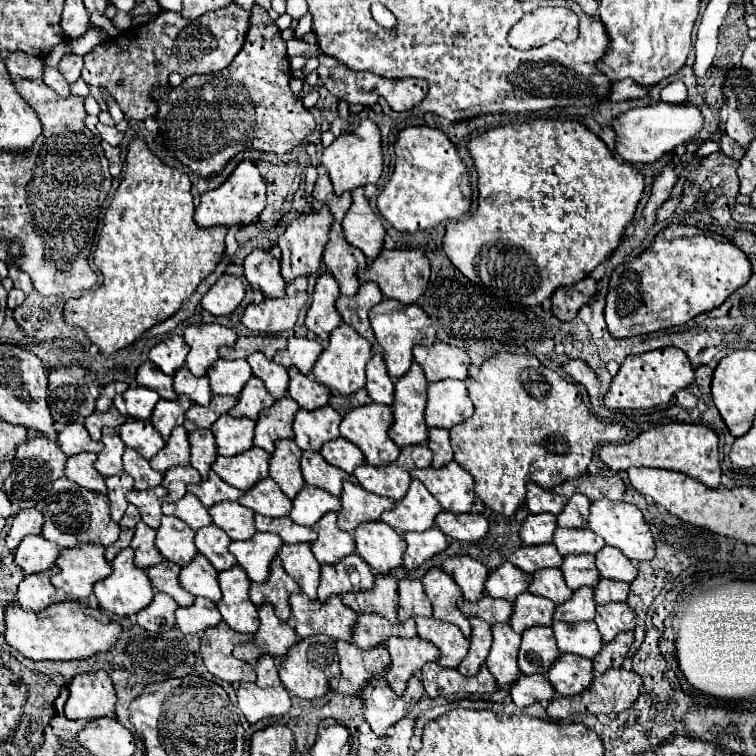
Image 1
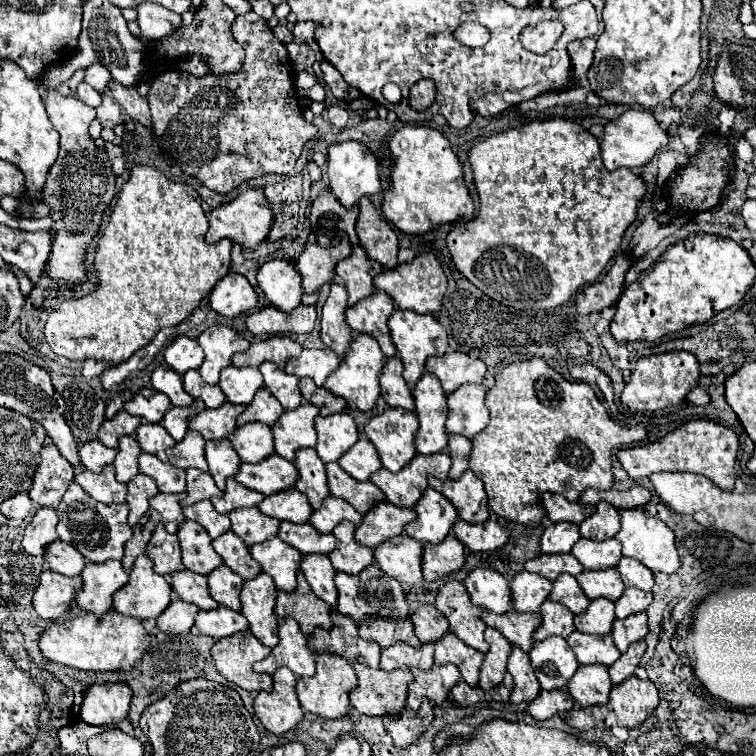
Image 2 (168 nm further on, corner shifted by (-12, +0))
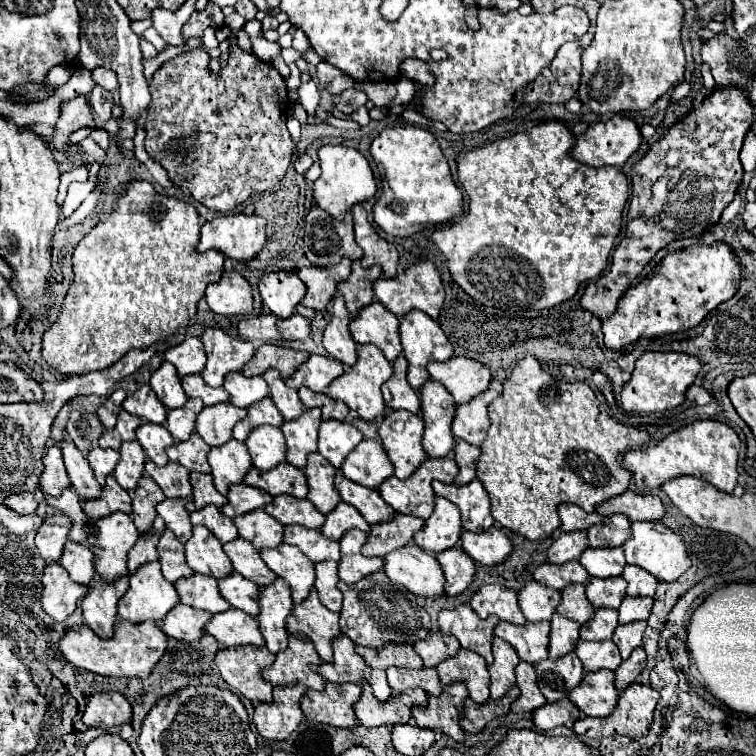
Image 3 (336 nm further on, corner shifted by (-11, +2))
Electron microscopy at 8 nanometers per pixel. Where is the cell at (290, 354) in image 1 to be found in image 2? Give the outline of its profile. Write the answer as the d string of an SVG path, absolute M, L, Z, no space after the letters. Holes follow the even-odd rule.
M304 349L300 357L288 361L284 371L296 377L310 377L318 387L322 387L326 377L336 371L338 365L340 357L330 349Z

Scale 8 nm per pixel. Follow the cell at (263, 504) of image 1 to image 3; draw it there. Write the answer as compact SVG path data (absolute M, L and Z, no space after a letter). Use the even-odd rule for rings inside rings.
M291 495L273 497L265 511L283 525L303 525L311 529L319 529L325 519L325 515L319 513L309 499L295 499Z

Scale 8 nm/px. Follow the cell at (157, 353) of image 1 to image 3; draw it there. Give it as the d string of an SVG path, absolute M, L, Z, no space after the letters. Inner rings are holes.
M189 337L183 343L167 349L165 359L177 367L179 377L201 373L205 367L203 343L197 337Z

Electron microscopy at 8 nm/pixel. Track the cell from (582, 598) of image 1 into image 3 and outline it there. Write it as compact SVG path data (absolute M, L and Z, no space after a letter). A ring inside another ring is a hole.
M599 607L599 609L595 609L589 623L581 625L581 637L585 641L611 639L615 627L617 627L617 611L607 609L607 607Z

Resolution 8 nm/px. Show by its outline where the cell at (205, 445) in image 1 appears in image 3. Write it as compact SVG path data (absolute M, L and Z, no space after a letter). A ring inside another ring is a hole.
M235 439L223 443L221 447L211 447L207 459L213 469L211 475L215 487L221 491L221 495L227 495L231 483L241 483L243 475L251 467L251 457L247 455L245 445Z

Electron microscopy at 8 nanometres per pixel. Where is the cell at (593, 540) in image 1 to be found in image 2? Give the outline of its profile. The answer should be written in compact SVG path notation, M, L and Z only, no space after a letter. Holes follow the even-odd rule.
M582 537L574 545L572 555L584 565L584 569L610 569L618 565L622 557L620 551L622 551L622 545L616 539L588 541Z

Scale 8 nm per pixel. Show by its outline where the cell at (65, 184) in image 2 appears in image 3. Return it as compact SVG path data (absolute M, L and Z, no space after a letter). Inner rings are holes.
M79 95L71 101L61 103L61 115L55 125L51 145L55 149L59 149L61 153L71 155L71 145L69 145L71 133L81 127L87 127L87 125L95 125L95 121L93 121L93 113L91 113L91 107L89 107L85 95Z

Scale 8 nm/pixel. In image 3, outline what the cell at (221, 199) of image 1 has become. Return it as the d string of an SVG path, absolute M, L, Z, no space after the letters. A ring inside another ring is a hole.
M235 213L233 217L215 217L201 227L197 251L217 249L223 255L247 261L253 259L265 245L267 221L263 217Z

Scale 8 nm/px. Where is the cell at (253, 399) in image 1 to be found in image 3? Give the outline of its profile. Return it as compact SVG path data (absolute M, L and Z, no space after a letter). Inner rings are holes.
M265 397L263 401L259 401L259 403L255 403L247 409L247 417L239 425L235 425L233 437L243 443L251 429L255 429L259 425L265 425L265 423L275 425L275 427L279 427L283 423L283 415L279 413L279 409L271 401L271 397Z

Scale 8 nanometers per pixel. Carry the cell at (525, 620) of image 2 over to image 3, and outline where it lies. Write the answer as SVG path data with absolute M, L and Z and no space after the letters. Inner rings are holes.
M499 621L495 627L495 635L511 643L523 661L537 663L541 659L547 659L549 621L523 623L523 625Z

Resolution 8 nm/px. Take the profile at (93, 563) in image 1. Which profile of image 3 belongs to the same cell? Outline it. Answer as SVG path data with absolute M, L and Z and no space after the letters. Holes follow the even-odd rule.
M95 575L89 583L89 593L81 601L85 623L99 635L111 637L113 623L117 621L117 601L127 591L127 577L119 577L115 581L103 581Z

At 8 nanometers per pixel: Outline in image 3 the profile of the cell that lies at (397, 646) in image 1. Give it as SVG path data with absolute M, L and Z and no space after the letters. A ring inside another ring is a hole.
M449 683L443 687L441 695L427 695L427 705L413 707L413 719L419 727L441 729L455 741L463 741L463 729L459 727L459 713L463 701L467 699L467 687L463 683Z

